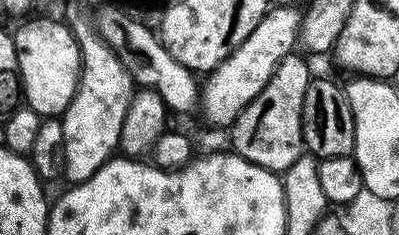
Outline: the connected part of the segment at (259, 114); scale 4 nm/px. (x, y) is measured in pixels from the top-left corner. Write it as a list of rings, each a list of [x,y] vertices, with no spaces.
[[[287,54],[274,68],[274,76],[246,104],[246,108],[231,123],[231,149],[241,158],[250,160],[250,164],[261,166],[273,172],[285,172],[305,153],[302,136],[302,100],[306,100],[306,88],[310,81],[308,66],[298,56]]]

